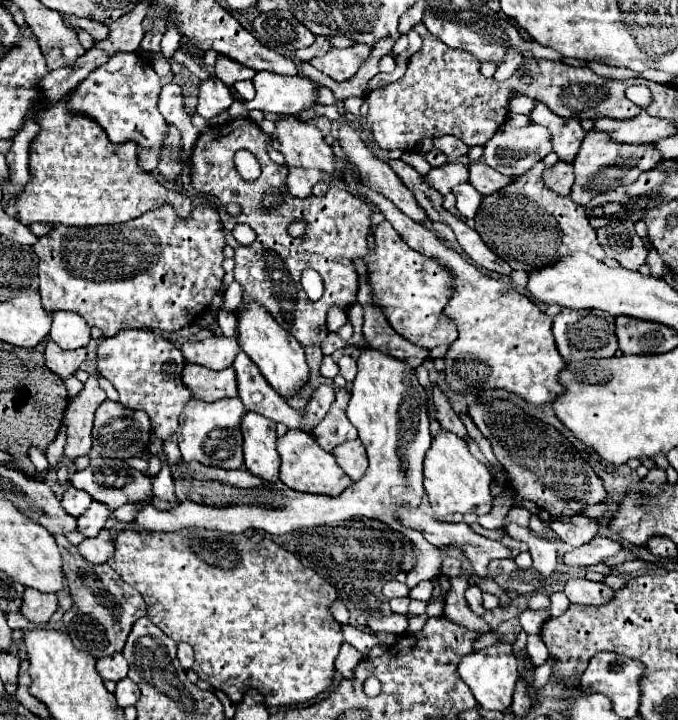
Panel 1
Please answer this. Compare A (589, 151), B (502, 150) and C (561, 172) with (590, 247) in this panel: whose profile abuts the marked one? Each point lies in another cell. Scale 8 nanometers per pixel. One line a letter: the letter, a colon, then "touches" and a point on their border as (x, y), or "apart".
A: touches (575, 202)
B: touches (528, 169)
C: touches (549, 188)

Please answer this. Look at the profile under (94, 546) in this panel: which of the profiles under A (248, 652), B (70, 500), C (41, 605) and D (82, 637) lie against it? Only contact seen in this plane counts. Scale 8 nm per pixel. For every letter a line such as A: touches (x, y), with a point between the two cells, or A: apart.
A: touches (112, 551)
B: apart
C: apart
D: touches (88, 559)

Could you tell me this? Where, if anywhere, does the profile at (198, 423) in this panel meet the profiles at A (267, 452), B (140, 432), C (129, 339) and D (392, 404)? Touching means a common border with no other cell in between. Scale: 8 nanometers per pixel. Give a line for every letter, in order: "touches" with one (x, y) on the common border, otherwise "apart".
A: touches (242, 439)
B: apart
C: touches (180, 415)
D: touches (212, 465)

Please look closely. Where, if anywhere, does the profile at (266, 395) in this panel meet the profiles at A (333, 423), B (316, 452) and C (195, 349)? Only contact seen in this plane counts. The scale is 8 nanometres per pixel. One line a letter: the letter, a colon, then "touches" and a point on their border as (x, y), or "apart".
A: touches (326, 413)
B: touches (299, 428)
C: touches (234, 358)

